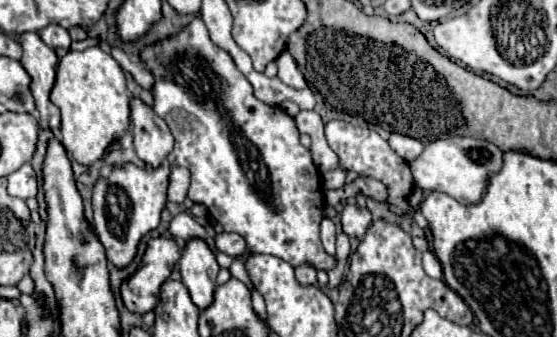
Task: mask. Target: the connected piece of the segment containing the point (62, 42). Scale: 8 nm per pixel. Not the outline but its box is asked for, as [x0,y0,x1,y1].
[39,24,71,50]

